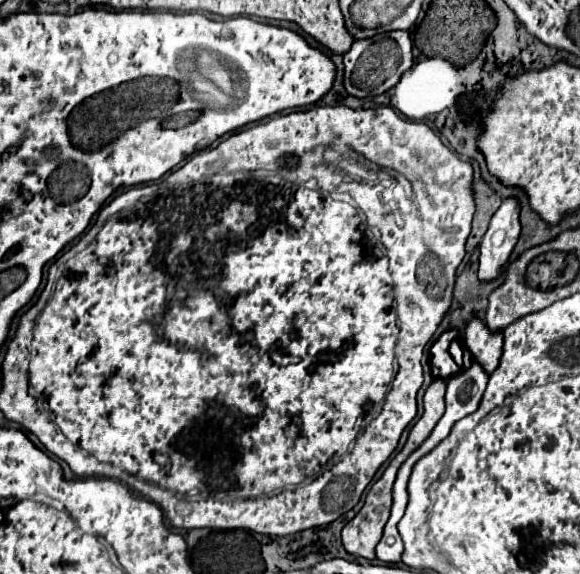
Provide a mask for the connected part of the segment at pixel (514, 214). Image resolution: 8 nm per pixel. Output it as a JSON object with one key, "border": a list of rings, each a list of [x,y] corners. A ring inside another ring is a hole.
{"border":[[[504,199],[500,209],[494,213],[490,227],[480,243],[478,279],[482,283],[492,283],[502,277],[502,271],[510,261],[518,235],[520,235],[518,203],[514,199]]]}

